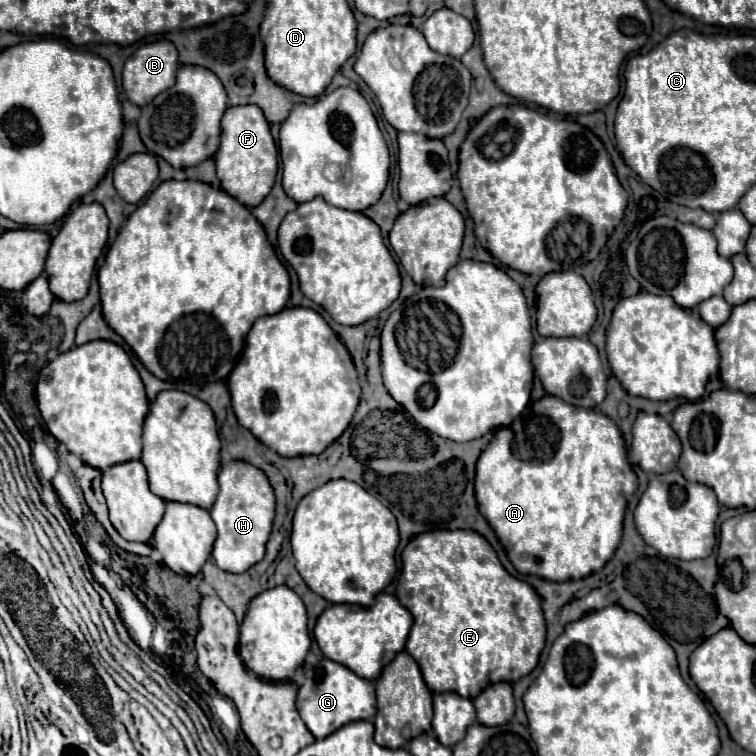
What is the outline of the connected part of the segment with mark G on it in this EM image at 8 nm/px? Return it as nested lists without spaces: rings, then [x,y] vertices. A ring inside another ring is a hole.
[[[321,659],[313,667],[305,665],[303,673],[305,683],[297,693],[297,711],[315,739],[325,739],[345,723],[375,717],[375,685],[369,679],[361,679],[351,669],[345,669],[345,665],[329,659]]]

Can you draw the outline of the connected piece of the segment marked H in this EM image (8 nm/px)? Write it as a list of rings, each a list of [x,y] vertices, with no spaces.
[[[241,459],[225,463],[219,469],[219,495],[209,513],[219,531],[211,551],[219,569],[227,573],[243,573],[263,559],[265,543],[275,519],[275,491],[261,469]]]

